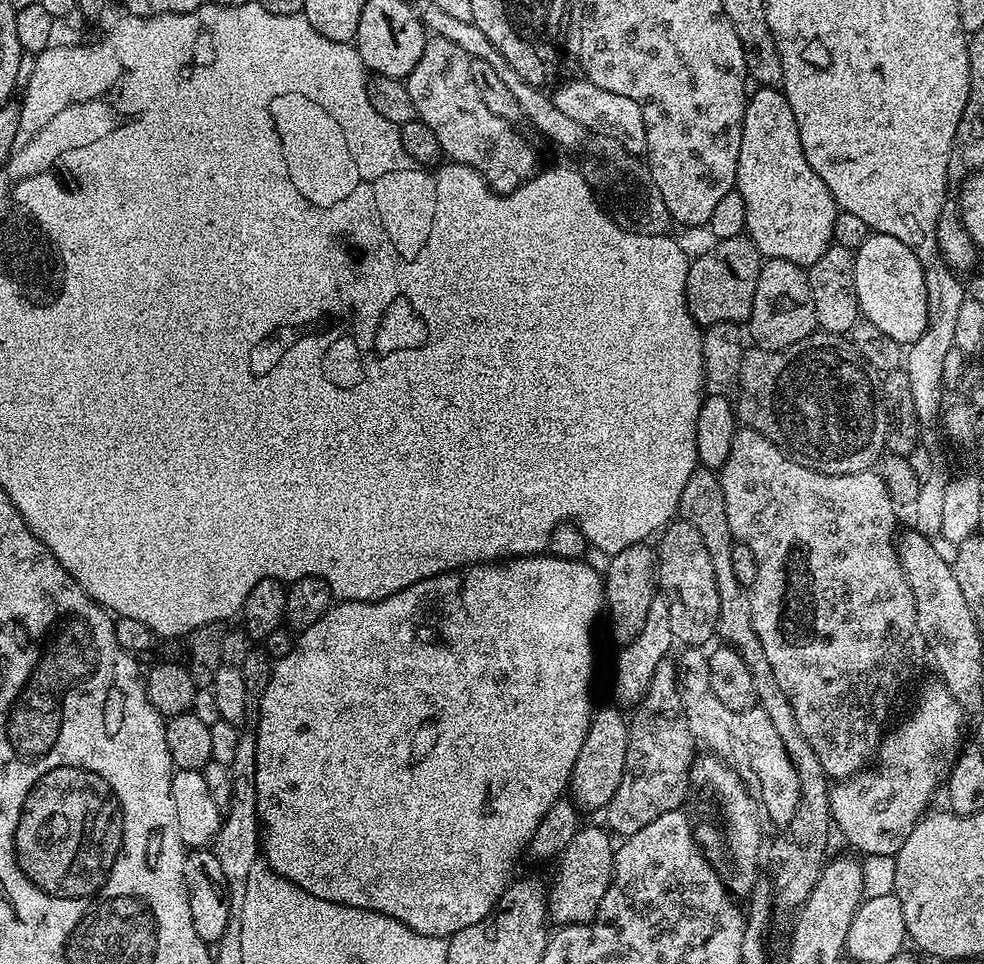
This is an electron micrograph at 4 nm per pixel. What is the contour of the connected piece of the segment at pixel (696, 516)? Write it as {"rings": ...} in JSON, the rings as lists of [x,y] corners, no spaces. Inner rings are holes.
{"rings":[[[698,466],[694,474],[690,474],[690,482],[686,482],[686,490],[682,490],[679,515],[698,534],[702,534],[702,542],[706,542],[706,554],[710,554],[710,566],[714,566],[716,585],[718,586],[718,622],[716,631],[719,639],[727,647],[733,648],[750,666],[750,674],[754,678],[754,690],[758,707],[774,722],[774,730],[778,730],[778,738],[782,738],[782,746],[786,746],[786,754],[798,774],[798,806],[794,806],[794,814],[790,822],[779,829],[776,841],[772,844],[772,880],[770,891],[772,907],[777,913],[795,913],[806,902],[810,890],[818,882],[822,874],[828,854],[828,828],[833,827],[830,814],[830,778],[826,770],[822,770],[822,762],[818,762],[818,754],[798,730],[798,722],[794,718],[794,710],[782,694],[778,682],[774,682],[774,670],[770,670],[770,662],[766,662],[766,654],[762,654],[762,644],[758,642],[758,634],[754,634],[754,626],[750,618],[750,595],[740,584],[738,574],[734,570],[734,554],[732,553],[732,531],[730,522],[726,520],[726,498],[722,494],[720,477],[713,469]]]}

